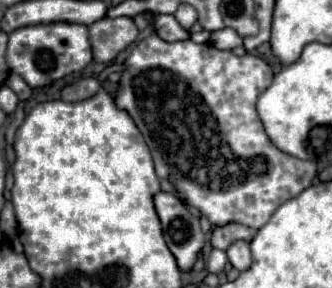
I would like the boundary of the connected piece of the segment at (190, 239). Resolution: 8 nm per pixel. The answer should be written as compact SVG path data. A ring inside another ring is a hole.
M169 192L155 194L155 210L163 224L167 246L175 254L179 268L189 270L195 264L195 258L205 242L199 218L195 218L181 204L181 200Z

